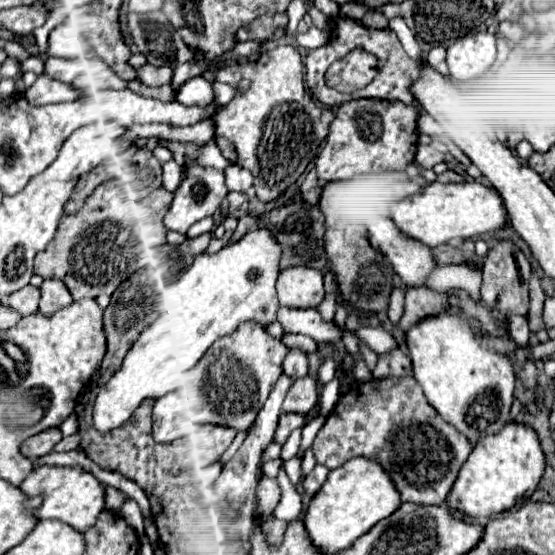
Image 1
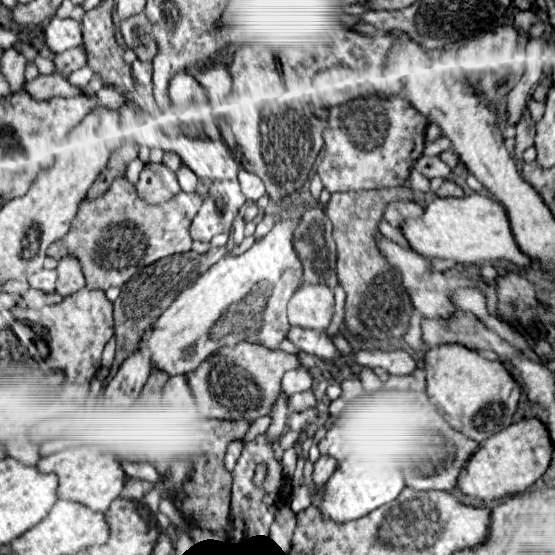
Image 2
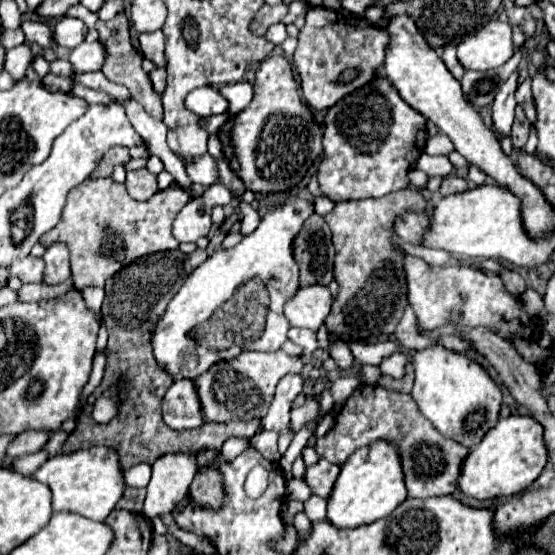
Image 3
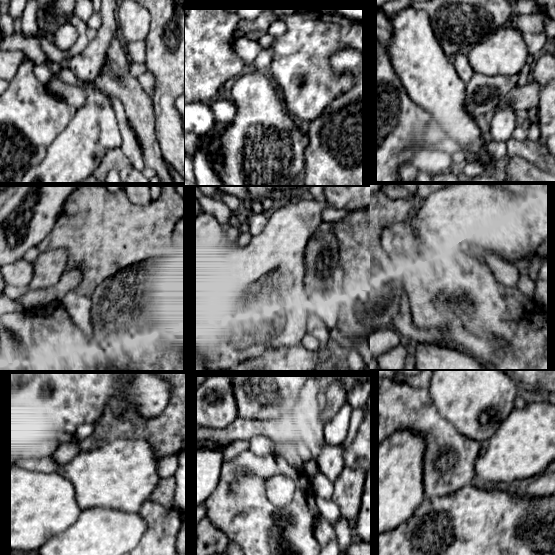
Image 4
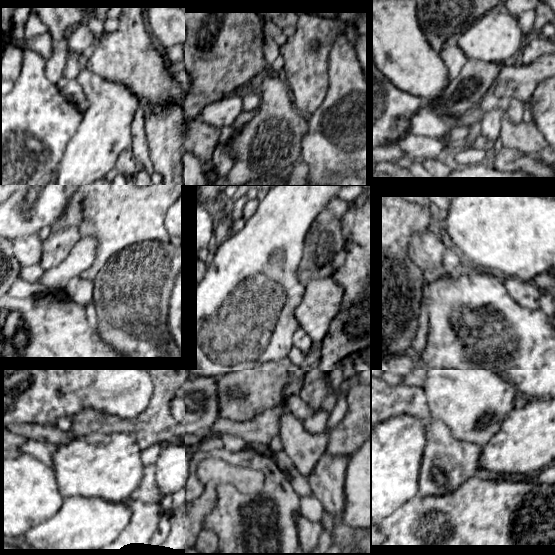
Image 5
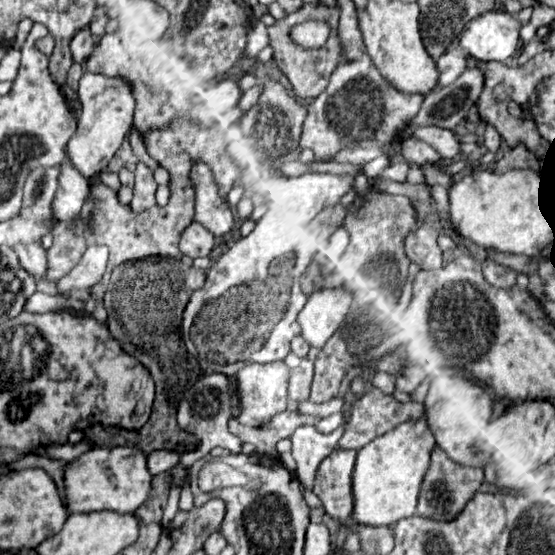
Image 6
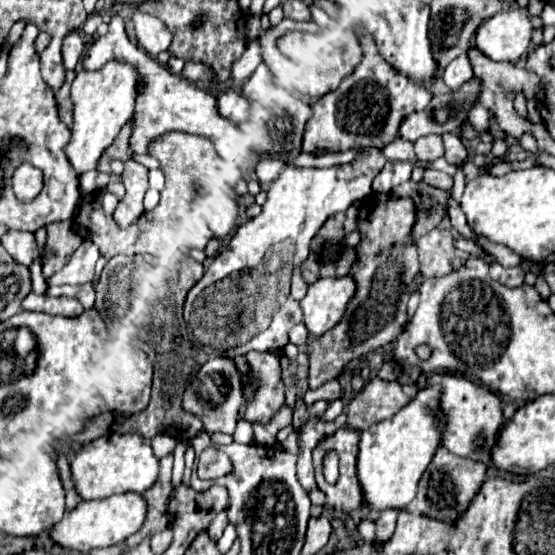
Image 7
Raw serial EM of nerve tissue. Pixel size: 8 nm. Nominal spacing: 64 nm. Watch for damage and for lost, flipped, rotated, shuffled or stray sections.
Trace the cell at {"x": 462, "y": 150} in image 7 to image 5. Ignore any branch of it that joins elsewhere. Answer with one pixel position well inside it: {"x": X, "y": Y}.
{"x": 427, "y": 123}

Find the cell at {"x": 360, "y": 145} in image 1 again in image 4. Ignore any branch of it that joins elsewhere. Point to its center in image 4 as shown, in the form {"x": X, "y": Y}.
{"x": 355, "y": 147}

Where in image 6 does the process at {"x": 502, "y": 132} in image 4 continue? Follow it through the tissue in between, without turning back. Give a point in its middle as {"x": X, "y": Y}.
{"x": 492, "y": 140}

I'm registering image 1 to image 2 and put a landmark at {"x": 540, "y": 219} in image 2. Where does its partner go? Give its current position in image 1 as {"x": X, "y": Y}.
{"x": 541, "y": 198}

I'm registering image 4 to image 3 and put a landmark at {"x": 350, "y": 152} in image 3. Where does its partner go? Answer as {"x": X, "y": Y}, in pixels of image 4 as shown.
{"x": 336, "y": 167}

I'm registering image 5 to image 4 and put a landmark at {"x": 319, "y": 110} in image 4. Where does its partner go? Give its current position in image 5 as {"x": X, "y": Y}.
{"x": 321, "y": 106}

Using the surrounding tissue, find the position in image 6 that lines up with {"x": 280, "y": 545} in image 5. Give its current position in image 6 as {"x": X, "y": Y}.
{"x": 284, "y": 548}

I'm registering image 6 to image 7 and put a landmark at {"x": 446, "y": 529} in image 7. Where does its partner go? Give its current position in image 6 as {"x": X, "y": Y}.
{"x": 446, "y": 541}

